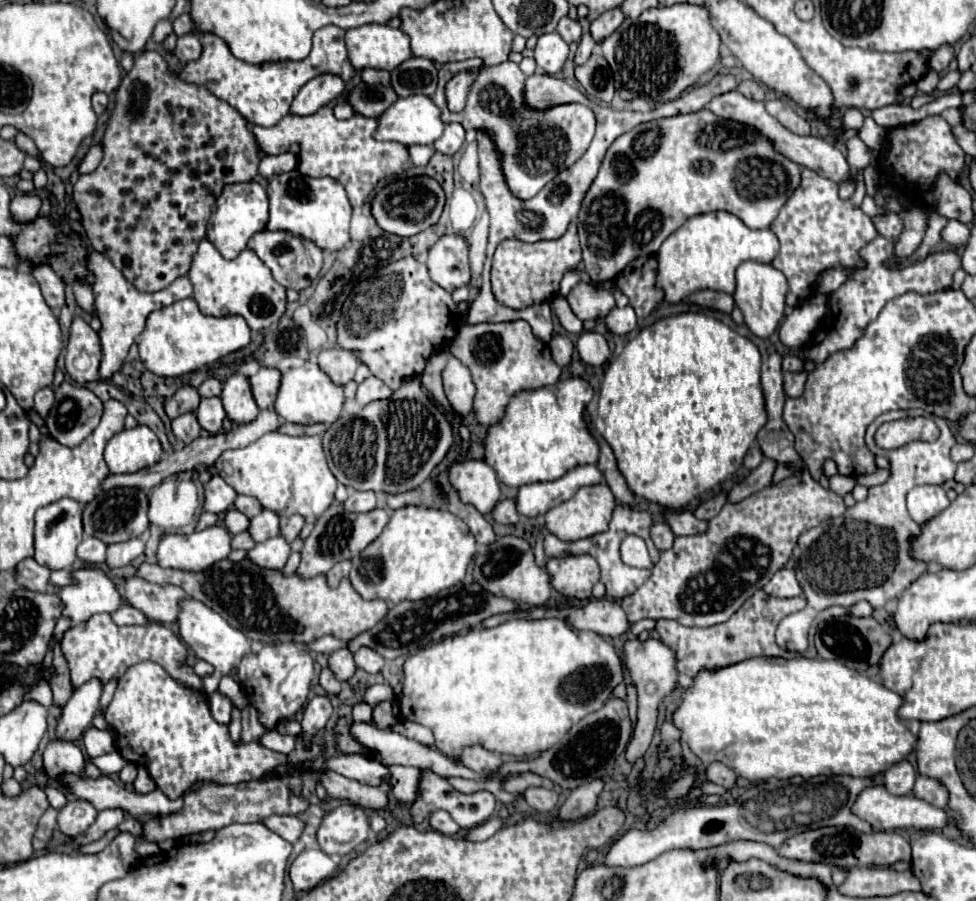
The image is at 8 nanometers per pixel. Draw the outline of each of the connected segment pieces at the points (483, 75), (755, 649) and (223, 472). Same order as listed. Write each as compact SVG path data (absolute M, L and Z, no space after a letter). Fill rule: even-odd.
M479 58L449 62L439 70L439 86L433 94L435 104L441 108L443 122L459 122L465 130L485 130L493 138L503 158L503 172L511 192L521 198L533 198L547 182L551 182L561 170L567 170L575 160L587 152L595 134L595 114L583 104L563 104L547 112L535 112L523 102L525 76L519 64L503 62L497 66L485 66ZM477 68L479 76L471 84L467 104L461 112L451 112L445 104L445 84L449 76Z
M759 590L725 624L717 624L717 626L709 626L709 628L687 628L675 620L659 620L655 630L661 638L661 642L667 644L675 652L677 670L693 678L701 668L729 666L729 664L735 664L735 662L741 662L747 658L755 658L755 656L793 658L791 652L777 646L775 628L785 616L799 612L803 608L805 608L805 596L775 598L775 596L769 596L763 590Z
M269 432L245 448L223 452L215 462L215 470L237 494L255 496L265 510L279 516L301 514L307 522L317 520L329 508L337 488L319 436L295 438L281 432Z

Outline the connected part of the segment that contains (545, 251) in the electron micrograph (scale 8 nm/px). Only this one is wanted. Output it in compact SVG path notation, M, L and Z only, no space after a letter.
M569 224L567 232L557 240L539 240L527 244L515 238L503 240L493 256L491 284L495 298L509 308L527 308L537 302L551 302L559 290L563 274L577 268L581 262L581 246L577 240L577 226Z

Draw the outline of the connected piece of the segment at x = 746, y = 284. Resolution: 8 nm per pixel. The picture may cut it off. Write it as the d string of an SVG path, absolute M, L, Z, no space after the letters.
M743 262L737 268L737 290L733 298L745 316L745 324L755 336L767 338L775 332L785 314L785 296L787 296L787 278L771 264Z

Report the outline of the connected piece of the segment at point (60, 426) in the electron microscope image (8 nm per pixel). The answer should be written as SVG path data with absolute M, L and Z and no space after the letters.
M65 380L61 386L53 388L55 394L55 402L49 410L49 416L45 418L45 424L51 432L51 436L65 444L65 446L79 446L99 424L101 414L103 414L103 402L85 386L73 386L69 384L69 380Z

